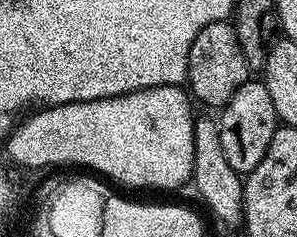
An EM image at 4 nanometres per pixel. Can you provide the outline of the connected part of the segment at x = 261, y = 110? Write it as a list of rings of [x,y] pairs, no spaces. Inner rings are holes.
[[[260,79],[246,80],[239,90],[220,109],[219,138],[223,142],[223,154],[227,154],[227,162],[236,172],[248,174],[263,162],[263,154],[267,154],[267,146],[271,146],[271,138],[275,138],[275,130],[279,127],[279,117],[275,110],[275,102],[271,102],[271,94]]]

